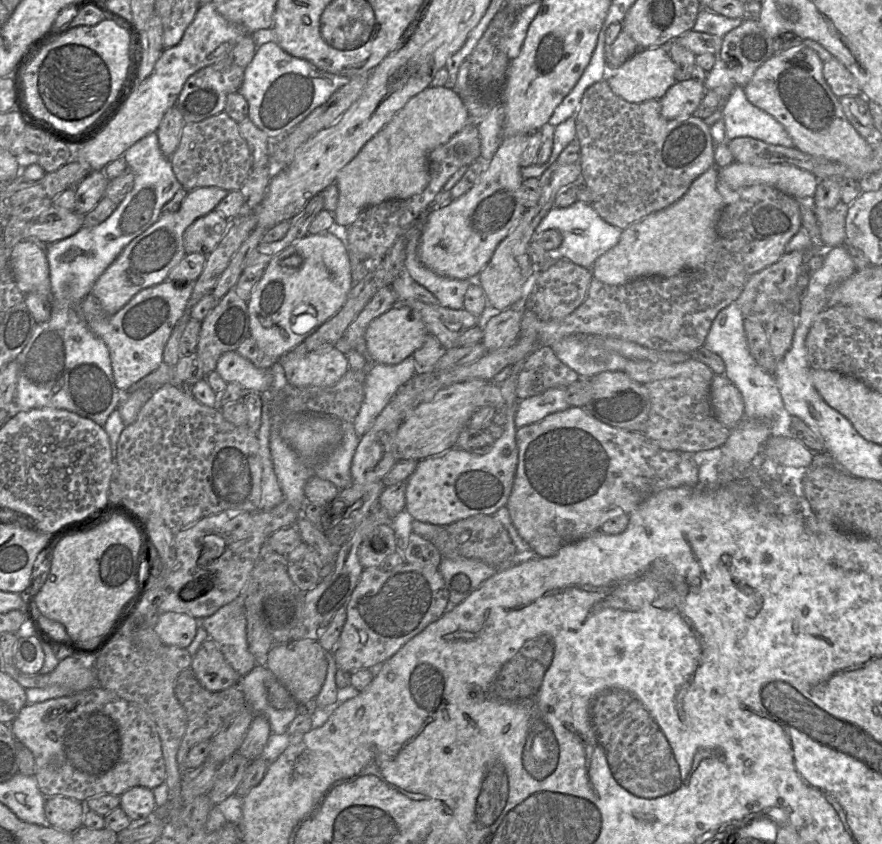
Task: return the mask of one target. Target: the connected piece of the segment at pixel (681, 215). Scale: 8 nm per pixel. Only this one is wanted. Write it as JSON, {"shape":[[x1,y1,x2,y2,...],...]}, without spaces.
{"shape":[[728,141,715,145,715,164,696,178,676,202,622,230,618,243,594,262,593,277,616,286,646,276,670,277,702,266,716,239,716,225,723,206,717,189,719,170,734,161]]}

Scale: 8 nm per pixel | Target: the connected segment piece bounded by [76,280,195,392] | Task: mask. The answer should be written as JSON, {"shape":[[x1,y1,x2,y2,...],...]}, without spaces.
{"shape":[[165,280,142,289,117,313,109,316,103,312,98,299,92,294,77,304,78,315,105,342,109,350,114,384,121,392,127,392,143,377,158,369,163,361,164,347,175,325,186,313,194,284]]}

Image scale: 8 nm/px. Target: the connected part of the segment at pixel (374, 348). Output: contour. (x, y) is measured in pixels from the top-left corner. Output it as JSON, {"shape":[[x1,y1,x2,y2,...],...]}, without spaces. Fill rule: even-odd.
{"shape":[[398,303,368,325,365,331,366,348,374,363,395,365,413,355,427,335,426,326,419,316,408,306]]}

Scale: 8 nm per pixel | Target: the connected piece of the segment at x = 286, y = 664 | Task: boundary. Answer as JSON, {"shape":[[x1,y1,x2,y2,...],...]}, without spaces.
{"shape":[[308,638,291,640,283,644,274,644,266,656,265,665,297,703,305,702,317,697,325,681,326,652,331,651,325,651,318,640]]}

